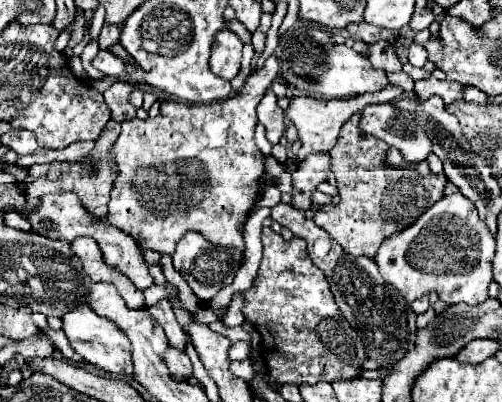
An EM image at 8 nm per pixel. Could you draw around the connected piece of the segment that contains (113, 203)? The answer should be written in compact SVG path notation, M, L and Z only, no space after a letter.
M272 54L262 70L252 72L244 88L222 102L212 104L184 104L184 102L162 102L160 114L146 120L122 122L122 132L110 150L112 162L118 166L118 178L114 182L108 202L108 222L116 228L132 234L142 248L152 248L160 254L172 254L178 244L178 234L190 230L202 232L214 246L232 246L240 252L246 250L242 240L242 224L246 222L254 202L258 202L264 190L264 154L254 142L256 128L256 106L264 98L280 74L278 56Z

